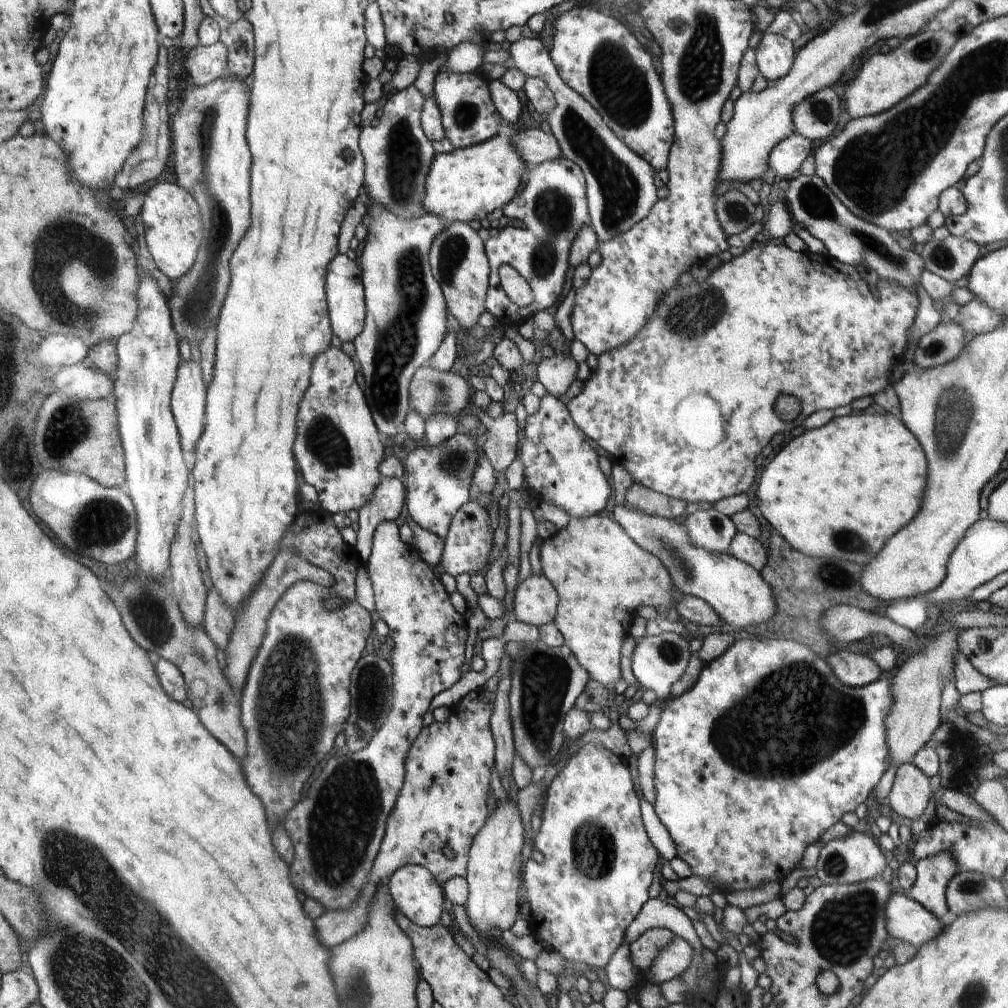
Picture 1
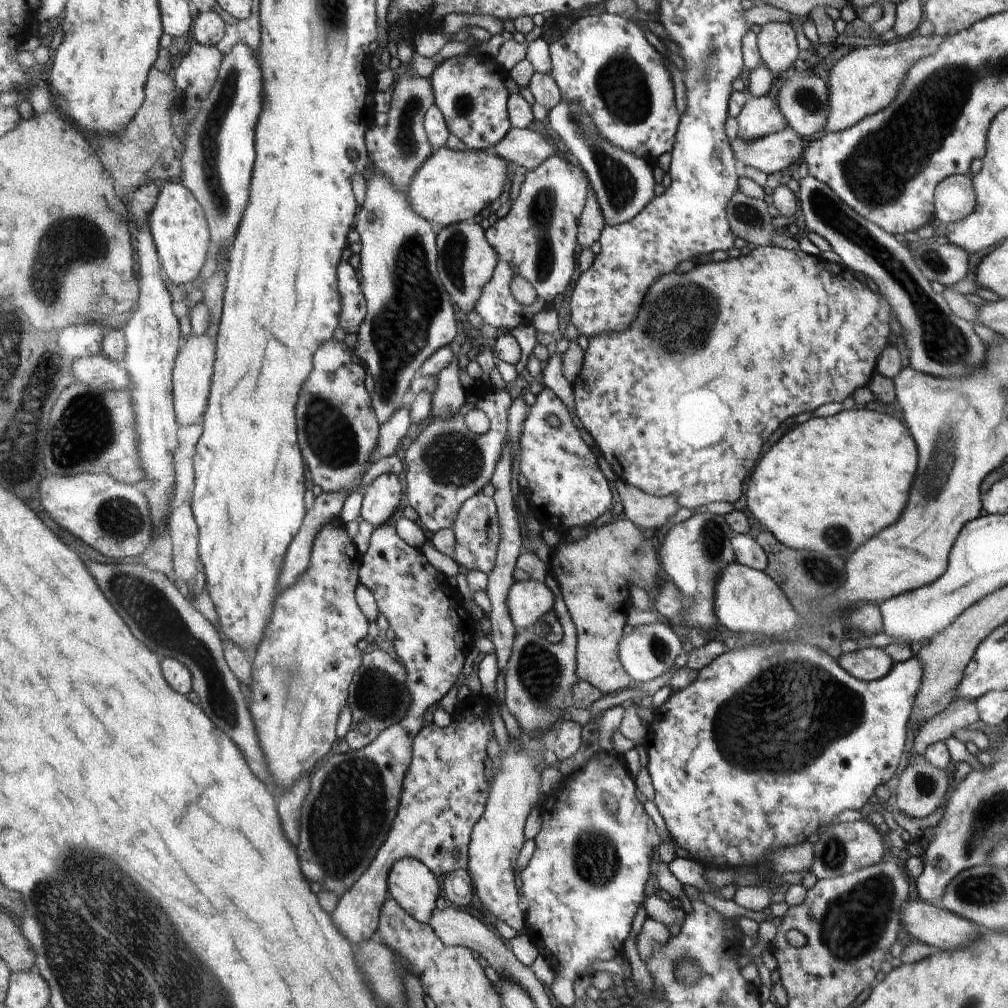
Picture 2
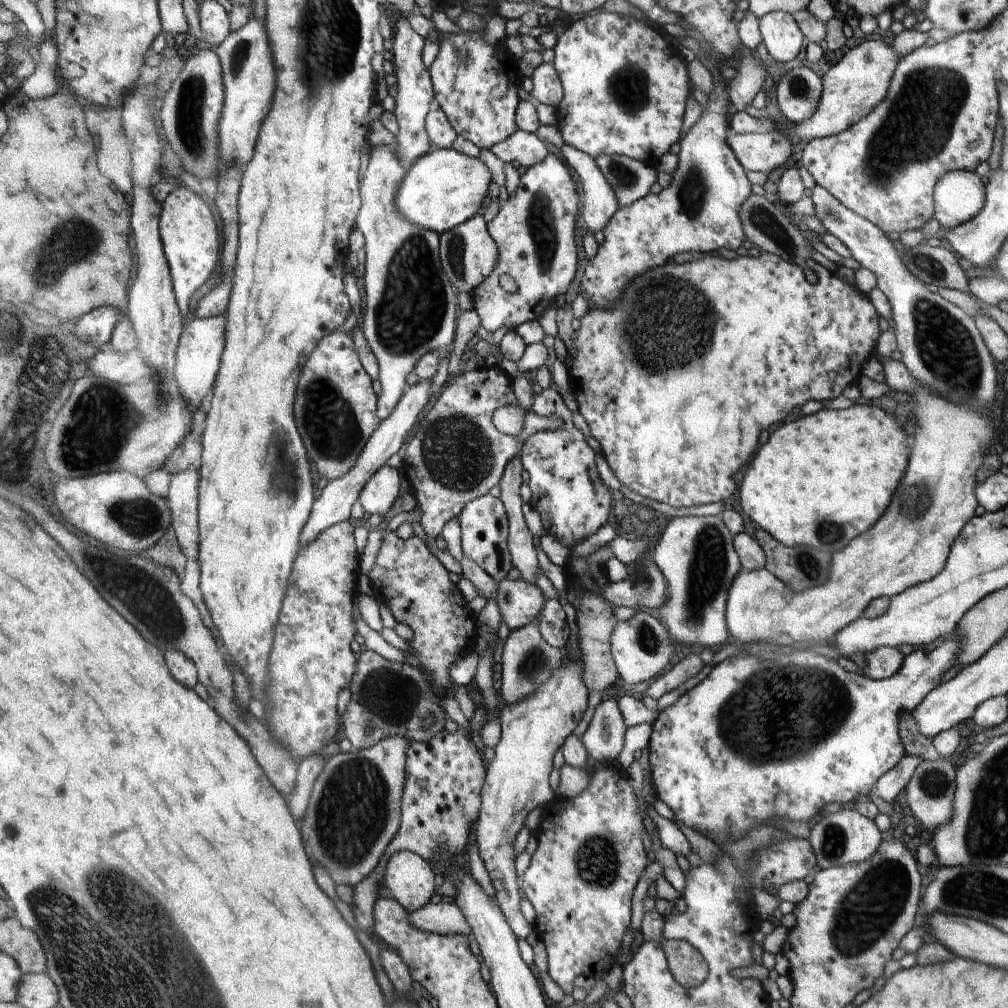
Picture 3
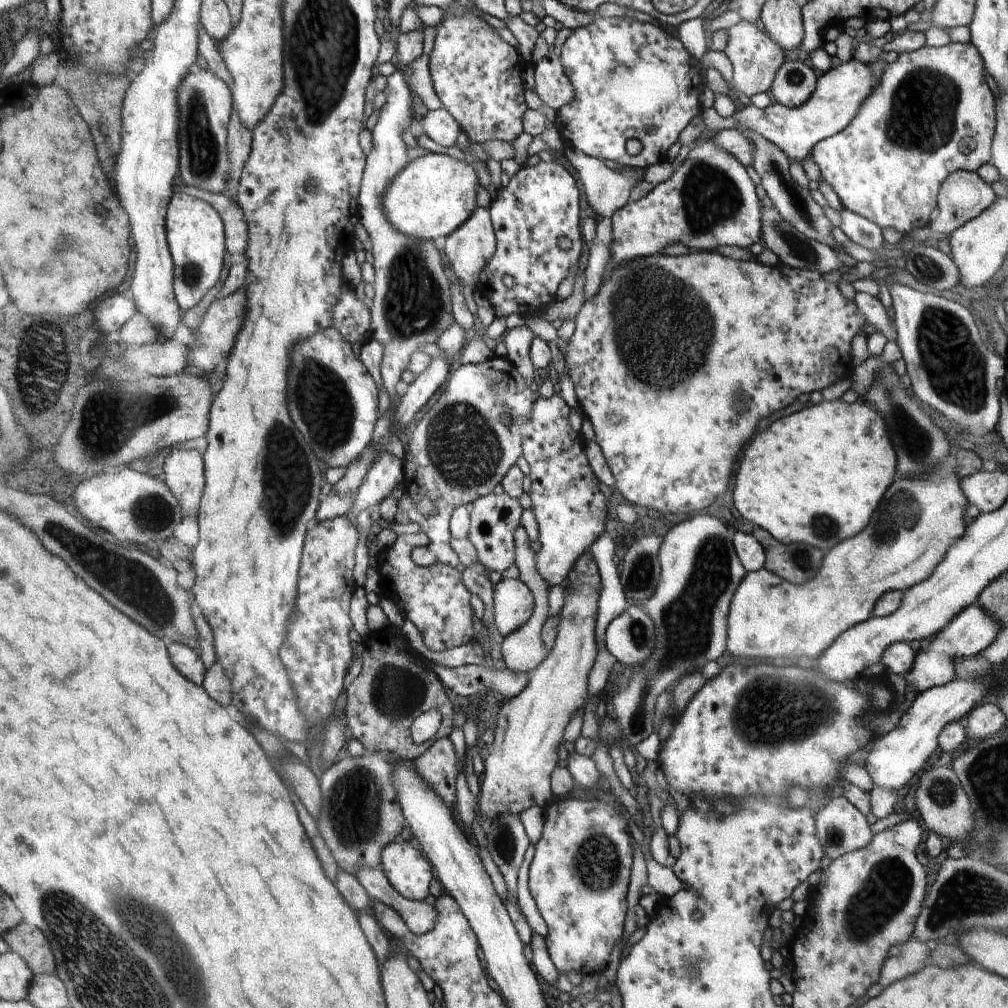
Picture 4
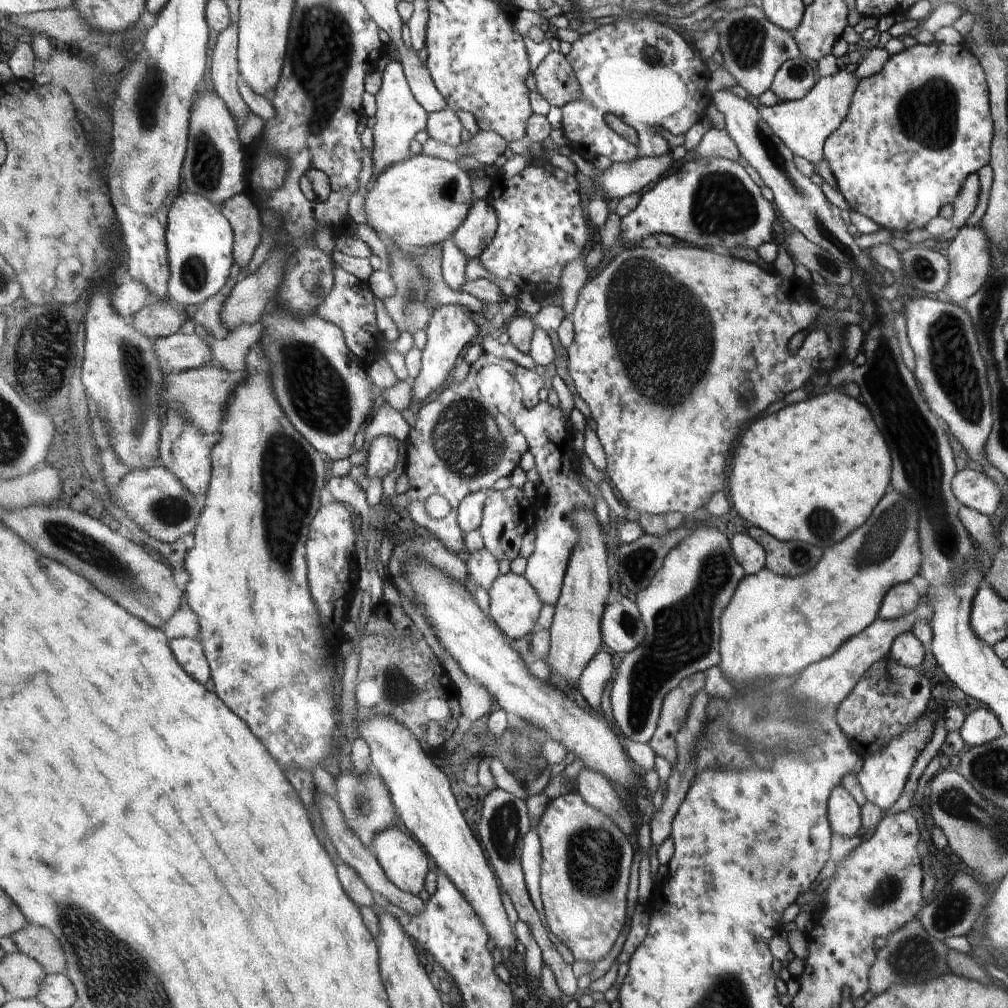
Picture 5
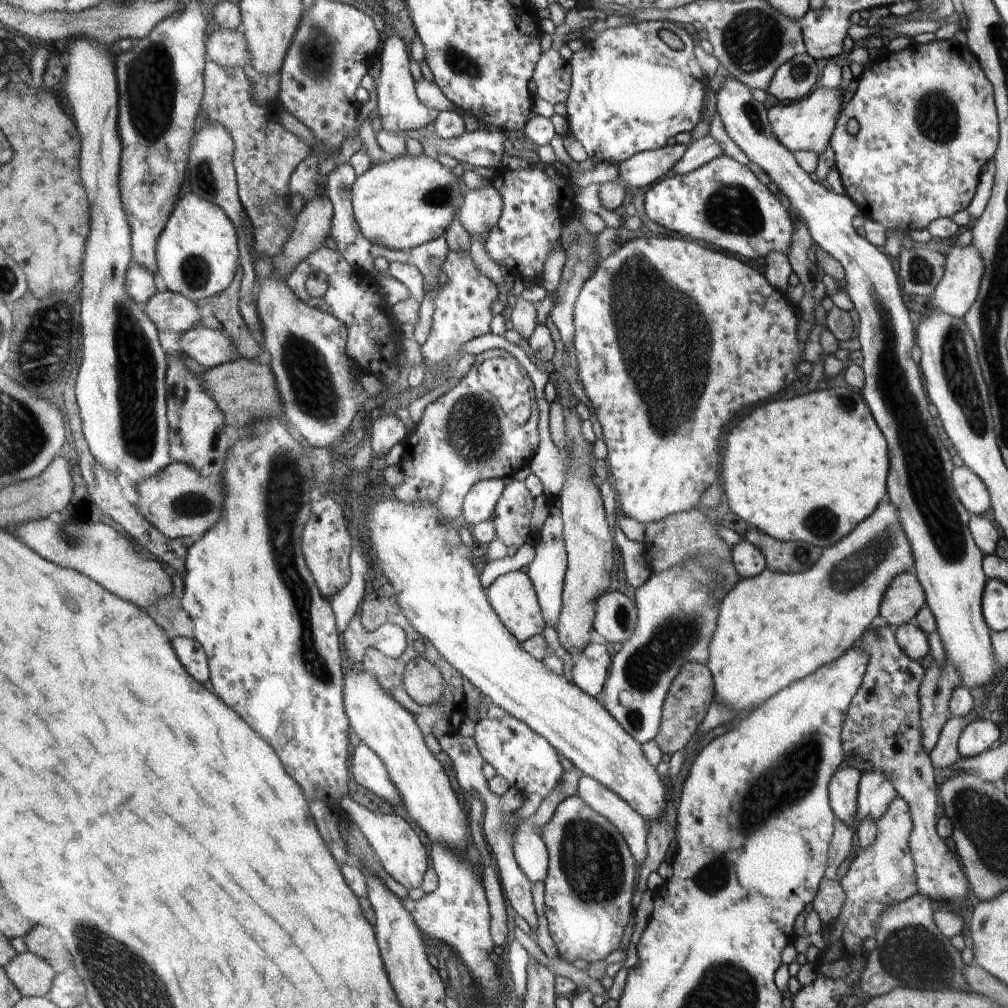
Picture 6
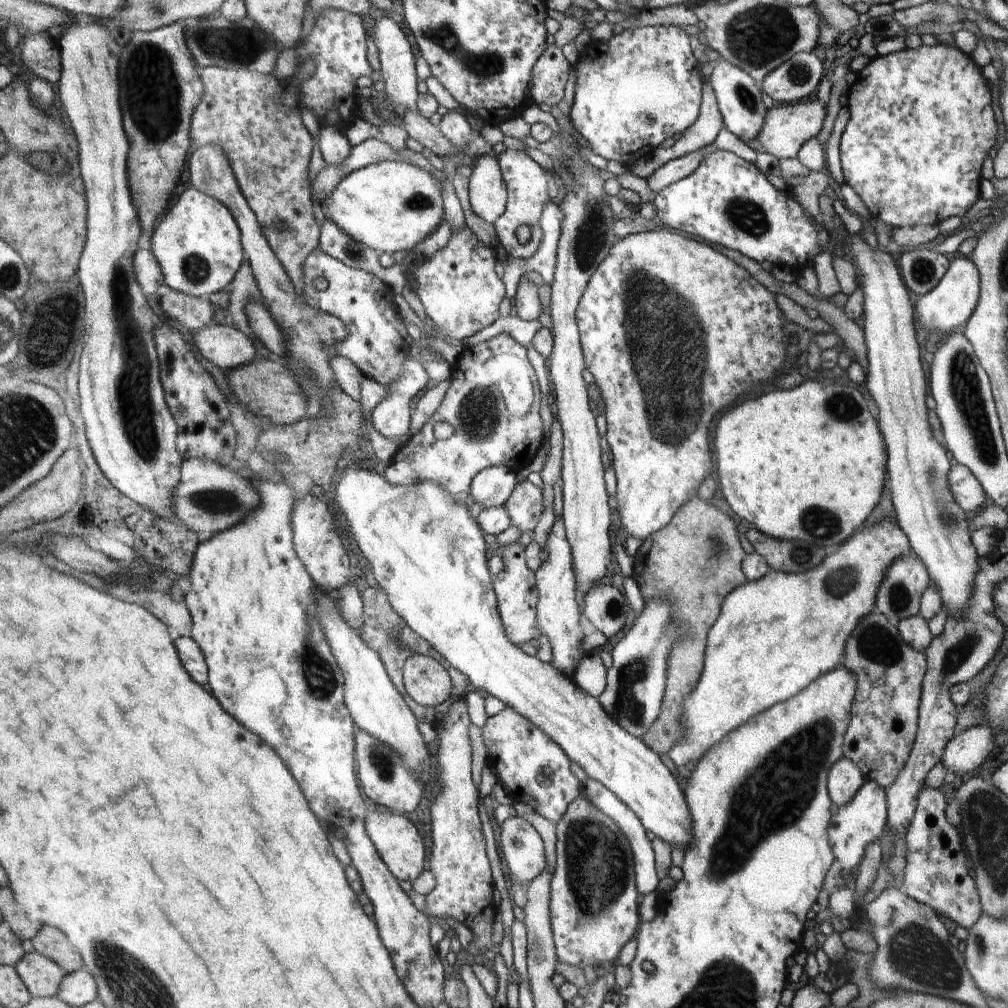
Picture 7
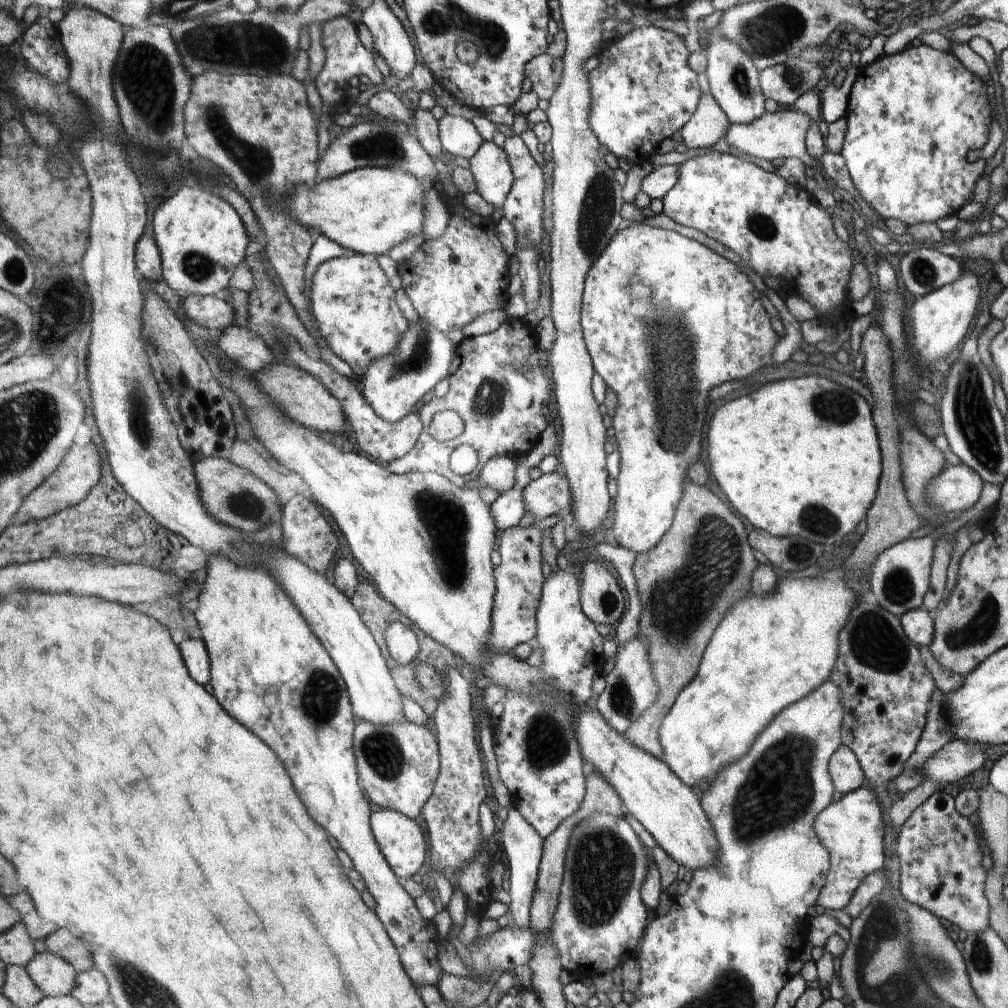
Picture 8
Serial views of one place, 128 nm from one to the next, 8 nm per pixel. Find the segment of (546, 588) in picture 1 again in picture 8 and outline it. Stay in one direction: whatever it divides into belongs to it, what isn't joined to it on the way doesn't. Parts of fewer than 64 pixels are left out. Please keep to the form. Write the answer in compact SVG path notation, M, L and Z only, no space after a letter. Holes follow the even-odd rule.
M516 525L514 528L508 528L502 532L500 536L500 546L497 546L501 556L501 563L495 570L495 582L497 592L495 593L495 608L494 620L492 621L492 642L488 644L488 650L496 652L496 654L506 654L515 648L516 645L528 643L528 640L534 638L534 628L538 615L536 610L539 610L540 592L543 592L542 584L544 584L544 574L542 574L542 530L538 526L522 526Z

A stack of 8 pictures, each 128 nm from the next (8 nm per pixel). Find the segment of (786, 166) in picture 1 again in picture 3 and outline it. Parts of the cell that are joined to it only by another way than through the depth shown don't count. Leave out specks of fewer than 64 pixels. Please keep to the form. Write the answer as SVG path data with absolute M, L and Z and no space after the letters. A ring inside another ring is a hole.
M779 130L746 134L733 132L730 143L736 158L748 170L768 174L792 158L791 138Z

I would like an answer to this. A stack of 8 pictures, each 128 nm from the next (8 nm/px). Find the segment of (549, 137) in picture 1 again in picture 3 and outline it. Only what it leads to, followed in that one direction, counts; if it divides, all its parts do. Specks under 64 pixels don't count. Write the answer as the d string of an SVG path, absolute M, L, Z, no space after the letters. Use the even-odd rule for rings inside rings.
M520 129L511 134L506 141L492 146L490 152L505 163L515 160L525 168L534 166L549 154L544 142L538 139L534 133L530 134Z

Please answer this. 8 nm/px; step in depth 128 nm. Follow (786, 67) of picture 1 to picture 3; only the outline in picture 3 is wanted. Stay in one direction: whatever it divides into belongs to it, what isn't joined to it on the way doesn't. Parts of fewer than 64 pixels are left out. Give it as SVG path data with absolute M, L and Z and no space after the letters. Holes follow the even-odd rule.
M782 11L769 12L759 20L762 43L773 60L790 62L804 46L804 36L792 14Z

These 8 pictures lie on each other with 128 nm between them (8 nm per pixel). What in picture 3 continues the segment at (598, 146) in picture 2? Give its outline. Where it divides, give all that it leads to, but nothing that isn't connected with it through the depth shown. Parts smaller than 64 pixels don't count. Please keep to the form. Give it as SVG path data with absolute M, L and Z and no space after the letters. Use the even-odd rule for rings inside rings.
M598 154L592 158L608 184L612 186L618 206L626 208L651 192L657 182L657 170L650 164L620 154Z

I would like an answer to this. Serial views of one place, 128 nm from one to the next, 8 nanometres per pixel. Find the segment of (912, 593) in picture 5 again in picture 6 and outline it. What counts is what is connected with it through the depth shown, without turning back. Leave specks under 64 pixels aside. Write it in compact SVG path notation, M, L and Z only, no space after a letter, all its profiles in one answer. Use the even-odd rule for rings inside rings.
M907 572L891 582L883 597L880 616L888 625L898 628L914 621L927 602L927 593L917 575Z

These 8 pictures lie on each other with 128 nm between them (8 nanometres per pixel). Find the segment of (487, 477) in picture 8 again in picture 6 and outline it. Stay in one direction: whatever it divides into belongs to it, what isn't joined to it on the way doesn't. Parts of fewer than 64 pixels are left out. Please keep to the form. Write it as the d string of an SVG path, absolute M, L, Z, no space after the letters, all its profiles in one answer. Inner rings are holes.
M501 478L483 480L476 484L467 494L463 504L462 521L464 524L471 528L492 518L496 500L502 496L504 488L505 485Z

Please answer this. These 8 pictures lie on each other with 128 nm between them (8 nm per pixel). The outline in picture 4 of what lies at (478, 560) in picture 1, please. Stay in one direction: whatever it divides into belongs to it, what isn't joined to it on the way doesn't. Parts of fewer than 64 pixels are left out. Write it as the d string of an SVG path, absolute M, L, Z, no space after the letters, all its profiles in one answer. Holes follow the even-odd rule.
M490 493L472 503L468 540L472 543L478 560L489 572L500 573L502 579L506 576L505 571L515 563L515 530L521 525L522 510L519 500L506 493Z

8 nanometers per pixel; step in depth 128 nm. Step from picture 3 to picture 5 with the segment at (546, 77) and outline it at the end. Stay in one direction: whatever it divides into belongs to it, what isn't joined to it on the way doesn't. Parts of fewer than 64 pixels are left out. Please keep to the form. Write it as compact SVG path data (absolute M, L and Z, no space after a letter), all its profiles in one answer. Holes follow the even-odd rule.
M550 51L532 71L532 76L536 80L537 92L550 106L562 108L571 100L580 100L580 84L566 55Z

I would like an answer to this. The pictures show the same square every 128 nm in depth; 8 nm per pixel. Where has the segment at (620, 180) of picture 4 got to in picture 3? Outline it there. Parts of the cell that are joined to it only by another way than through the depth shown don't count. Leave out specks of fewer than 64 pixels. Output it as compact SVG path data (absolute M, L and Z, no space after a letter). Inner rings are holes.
M568 144L562 145L560 152L566 162L576 170L582 181L584 210L581 214L582 225L590 234L602 232L610 218L620 208L612 186L598 168L592 157Z

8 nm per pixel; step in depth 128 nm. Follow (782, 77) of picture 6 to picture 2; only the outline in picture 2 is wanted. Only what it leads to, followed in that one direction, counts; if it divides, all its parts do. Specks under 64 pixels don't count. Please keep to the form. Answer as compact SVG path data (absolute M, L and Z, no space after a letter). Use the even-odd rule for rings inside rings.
M799 68L782 84L777 96L780 107L783 108L783 114L787 116L789 127L802 138L808 139L809 136L825 130L828 114L830 114L830 94L827 84L816 77L814 72Z

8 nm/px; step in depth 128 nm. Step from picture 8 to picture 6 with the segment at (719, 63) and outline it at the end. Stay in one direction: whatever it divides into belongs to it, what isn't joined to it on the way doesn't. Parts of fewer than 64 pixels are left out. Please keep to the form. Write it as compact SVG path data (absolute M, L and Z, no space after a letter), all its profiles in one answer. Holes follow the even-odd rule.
M726 78L720 90L716 92L718 116L732 141L746 154L750 162L754 162L766 172L770 182L774 182L779 192L787 197L795 215L806 225L814 244L822 248L824 252L828 252L843 266L846 292L860 318L855 336L860 341L860 351L864 361L861 366L864 373L864 386L861 388L861 393L867 399L876 422L879 422L880 430L887 435L891 465L887 476L888 498L889 502L899 508L903 530L914 552L915 574L927 593L926 604L936 619L936 632L940 636L946 658L952 662L952 666L956 667L960 678L963 678L960 686L973 692L973 689L978 689L978 686L996 685L1000 681L998 677L1000 664L991 646L991 627L984 622L983 617L983 593L986 592L989 580L982 569L982 560L985 556L976 546L970 532L970 512L952 490L954 478L950 478L950 474L952 474L954 464L938 436L936 426L930 420L932 416L928 412L927 392L924 392L924 384L922 384L923 374L920 374L918 364L910 360L910 354L912 354L914 344L918 342L918 336L914 336L914 326L910 320L910 312L906 310L906 304L902 300L901 284L898 284L896 270L889 256L884 254L881 248L875 247L856 234L852 220L862 213L859 206L856 206L856 203L852 202L852 198L846 193L837 194L832 190L826 190L818 182L816 184L812 182L807 171L799 165L794 152L776 138L767 117L766 106L763 102L755 100L750 90L751 87L740 82L740 79Z

